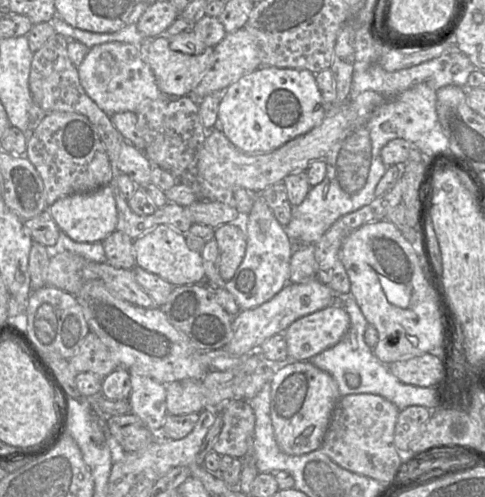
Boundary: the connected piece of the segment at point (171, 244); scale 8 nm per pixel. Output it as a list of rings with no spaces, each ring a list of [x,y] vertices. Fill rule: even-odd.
[[[157,225],[134,239],[133,249],[136,266],[160,276],[174,287],[200,284],[206,279],[201,254],[188,247],[184,233],[175,230],[169,225]]]

